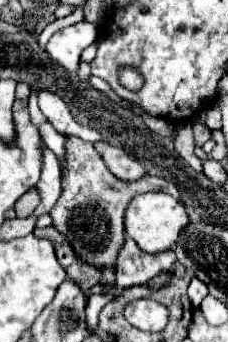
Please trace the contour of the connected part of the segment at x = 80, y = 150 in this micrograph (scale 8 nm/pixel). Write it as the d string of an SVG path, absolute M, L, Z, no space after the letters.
M68 136L64 142L64 150L66 168L62 168L62 194L50 210L52 226L66 236L80 262L100 270L102 278L98 284L102 284L102 294L108 294L114 288L118 251L124 243L124 213L128 202L136 194L154 190L168 192L180 201L180 192L178 187L177 190L170 188L170 184L158 176L144 176L138 182L122 182L120 178L114 178L96 148L80 138Z

